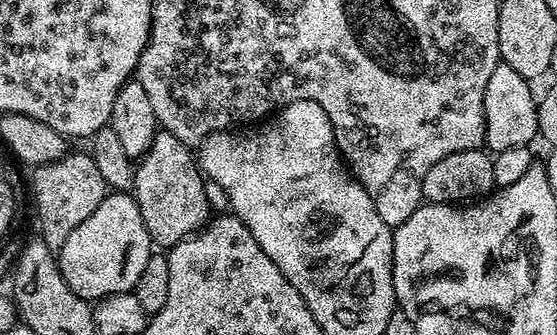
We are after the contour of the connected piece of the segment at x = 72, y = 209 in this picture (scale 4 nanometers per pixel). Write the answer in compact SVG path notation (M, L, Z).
M70 150L59 161L42 163L32 168L33 207L37 210L37 223L41 226L39 237L54 253L61 250L63 241L71 237L74 229L79 229L95 209L105 200L107 186L98 166L89 153L84 150Z

